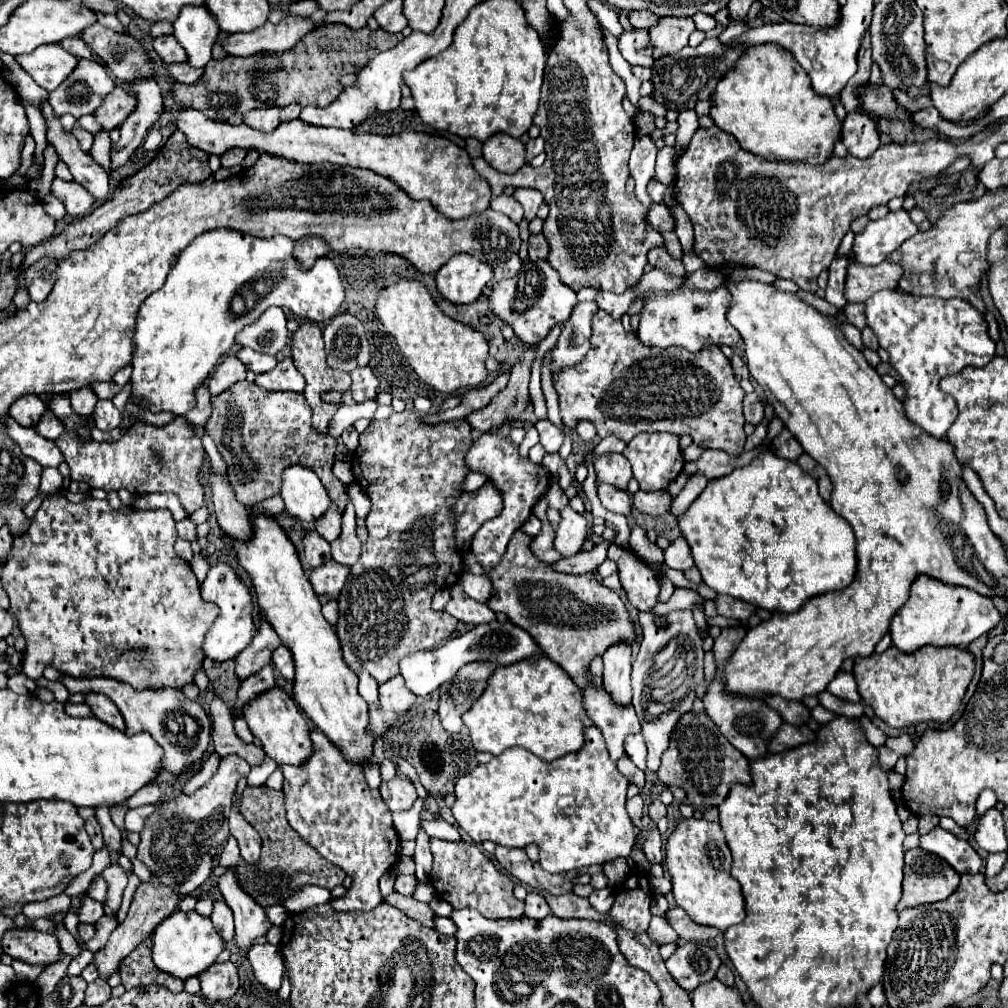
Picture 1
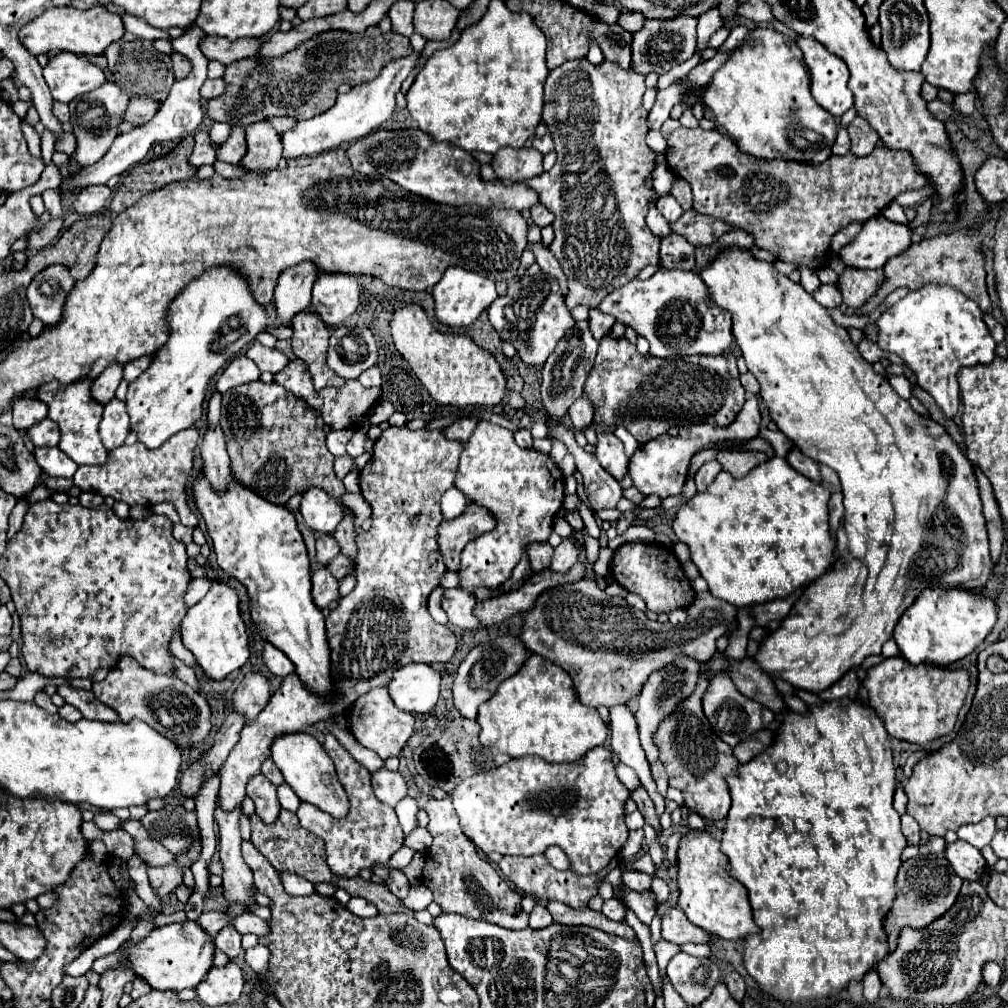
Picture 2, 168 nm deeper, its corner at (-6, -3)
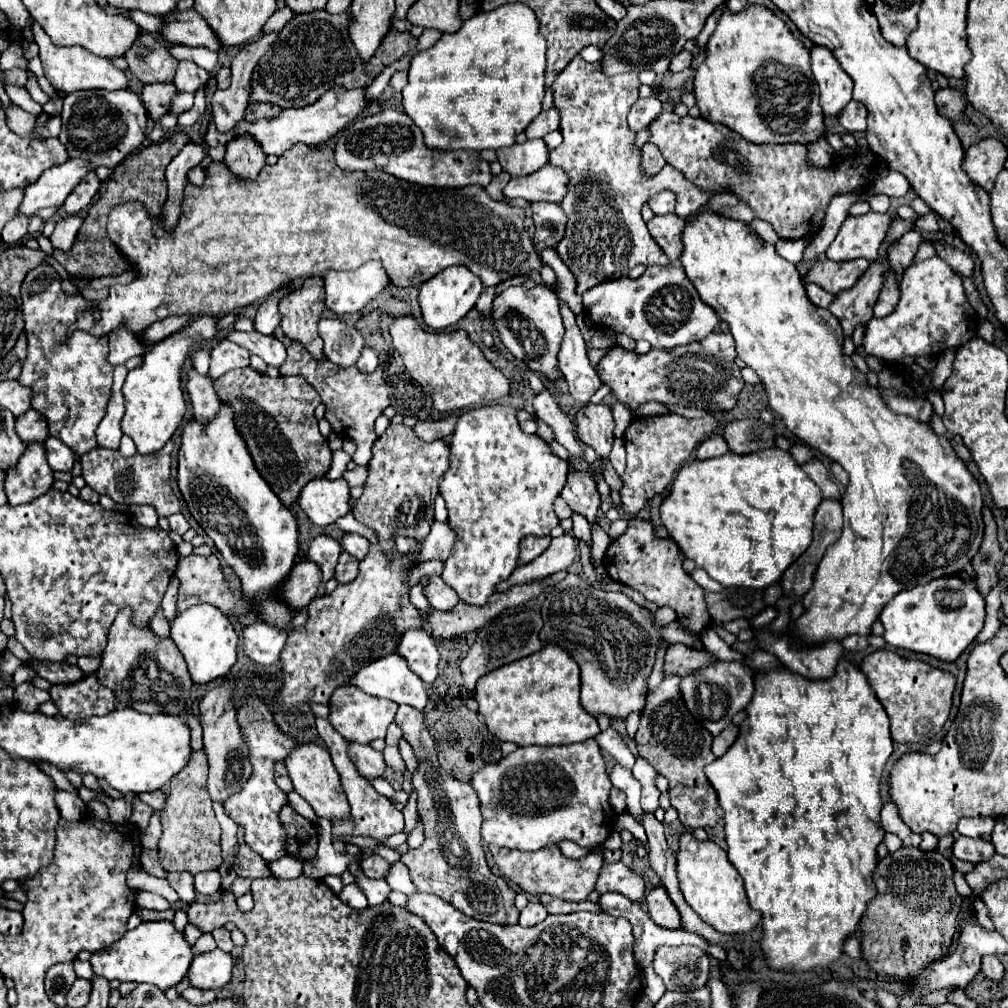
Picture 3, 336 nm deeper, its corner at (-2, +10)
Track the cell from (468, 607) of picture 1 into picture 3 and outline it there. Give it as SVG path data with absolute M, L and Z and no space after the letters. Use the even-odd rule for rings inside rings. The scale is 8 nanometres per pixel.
M429 576L429 586L425 594L431 608L435 610L451 610L459 602L457 592L451 586L447 586L441 576Z

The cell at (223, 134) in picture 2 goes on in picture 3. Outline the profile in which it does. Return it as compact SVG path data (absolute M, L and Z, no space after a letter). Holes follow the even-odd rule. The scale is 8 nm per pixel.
M367 88L327 90L327 94L323 98L319 98L315 104L309 104L307 108L285 108L285 110L281 110L279 116L275 116L271 120L261 119L256 123L243 121L232 132L226 134L217 132L213 122L209 122L209 128L205 132L205 142L207 142L207 146L219 146L219 144L227 144L248 133L265 148L263 150L265 154L277 154L277 156L281 156L287 148L291 148L297 142L303 142L307 146L319 146L319 144L325 144L331 136L335 136L339 130L343 130L349 122L357 120L371 106L371 102L365 96L365 90Z

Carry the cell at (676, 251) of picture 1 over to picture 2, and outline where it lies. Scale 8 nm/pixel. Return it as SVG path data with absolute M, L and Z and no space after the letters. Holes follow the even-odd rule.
M651 207L649 215L647 215L647 225L649 225L651 233L655 233L657 237L665 237L665 235L669 235L669 233L671 233L669 223L663 219L663 215L661 215L655 207Z

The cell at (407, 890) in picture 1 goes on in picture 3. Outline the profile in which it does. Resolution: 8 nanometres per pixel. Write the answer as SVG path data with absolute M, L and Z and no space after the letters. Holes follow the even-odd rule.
M375 852L375 854L365 856L365 860L361 860L361 868L363 868L365 876L369 876L369 878L385 878L391 864Z

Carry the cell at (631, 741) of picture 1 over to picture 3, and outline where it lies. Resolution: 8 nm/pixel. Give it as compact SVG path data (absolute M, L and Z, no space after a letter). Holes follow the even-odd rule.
M609 726L605 732L595 736L595 740L601 746L601 750L607 750L621 766L629 769L634 766L636 758L633 756L633 752L629 750L627 742L623 740L623 736L615 730L615 726Z

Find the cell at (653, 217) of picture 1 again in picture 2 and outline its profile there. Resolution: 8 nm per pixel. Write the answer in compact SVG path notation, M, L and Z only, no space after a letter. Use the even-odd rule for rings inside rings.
M695 211L683 213L681 219L671 225L671 229L675 233L683 235L695 247L699 247L699 245L711 245L711 243L715 243L721 237L721 233L733 231L731 225L727 225L723 219L699 215Z

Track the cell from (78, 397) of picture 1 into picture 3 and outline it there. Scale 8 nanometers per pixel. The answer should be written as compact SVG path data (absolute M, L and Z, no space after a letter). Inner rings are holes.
M119 328L115 332L111 332L109 354L107 354L107 362L111 366L123 364L131 356L143 356L143 354L145 354L145 350L139 348L137 336L131 336L131 332L119 332Z

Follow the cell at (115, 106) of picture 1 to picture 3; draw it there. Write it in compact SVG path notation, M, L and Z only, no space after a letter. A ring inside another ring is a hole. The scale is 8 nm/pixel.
M165 82L165 84L145 84L141 90L141 100L147 110L147 114L157 120L159 116L167 114L167 100L175 94L175 84Z

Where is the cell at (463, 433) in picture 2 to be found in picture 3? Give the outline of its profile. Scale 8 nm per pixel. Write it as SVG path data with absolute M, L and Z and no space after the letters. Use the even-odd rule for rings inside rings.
M449 416L443 420L421 420L415 424L415 434L421 436L421 440L439 440L439 438L449 438L455 430L457 416Z

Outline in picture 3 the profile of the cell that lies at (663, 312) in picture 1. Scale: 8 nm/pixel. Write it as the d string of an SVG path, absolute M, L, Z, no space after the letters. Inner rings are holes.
M649 266L639 278L617 278L607 284L589 288L583 294L583 304L593 322L613 332L623 332L633 340L647 340L653 348L675 348L703 340L719 326L719 316L711 306L703 304L695 286L687 280L683 266Z

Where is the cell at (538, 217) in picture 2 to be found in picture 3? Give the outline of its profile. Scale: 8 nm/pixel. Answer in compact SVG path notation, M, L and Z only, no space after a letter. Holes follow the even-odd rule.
M533 202L533 220L535 220L535 246L541 250L545 246L555 246L565 232L565 224L567 224L567 216L563 214L563 210L559 208L559 204L553 202Z

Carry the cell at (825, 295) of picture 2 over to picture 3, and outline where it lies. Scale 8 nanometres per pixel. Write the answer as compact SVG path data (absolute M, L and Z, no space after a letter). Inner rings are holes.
M807 284L807 296L811 298L813 304L817 304L817 306L821 306L821 308L827 308L827 306L835 300L835 296L833 296L831 292L823 290L823 288L817 286L817 284Z

